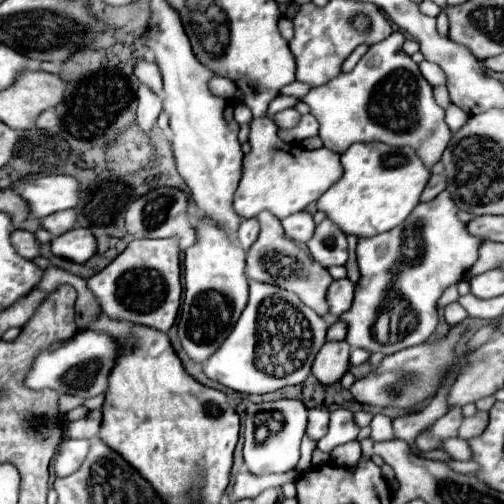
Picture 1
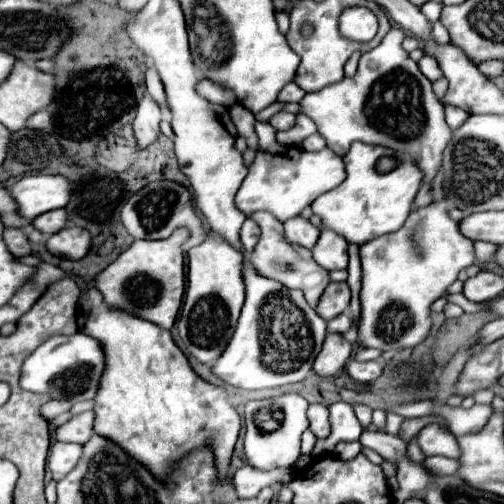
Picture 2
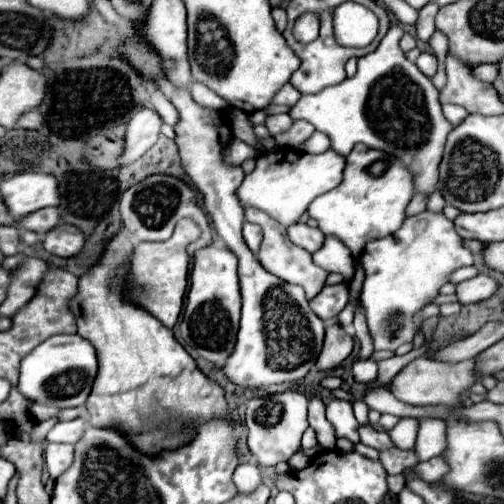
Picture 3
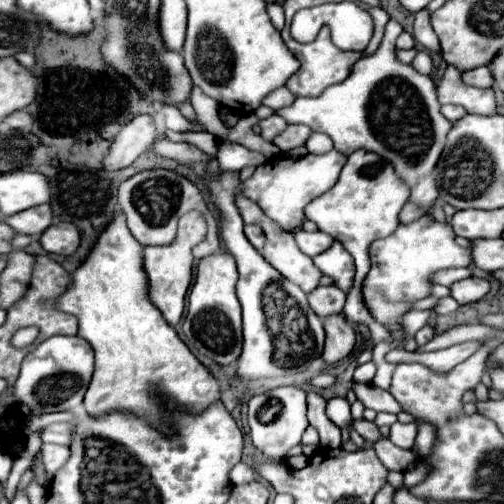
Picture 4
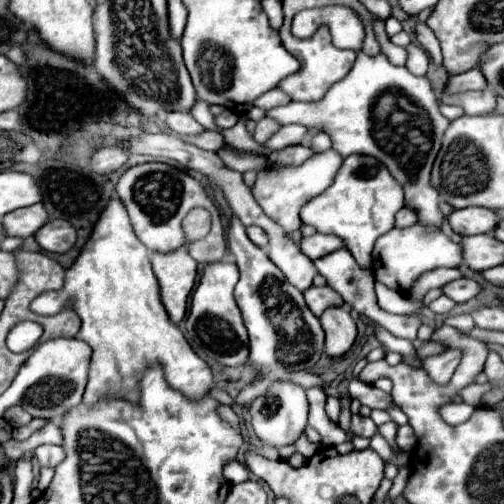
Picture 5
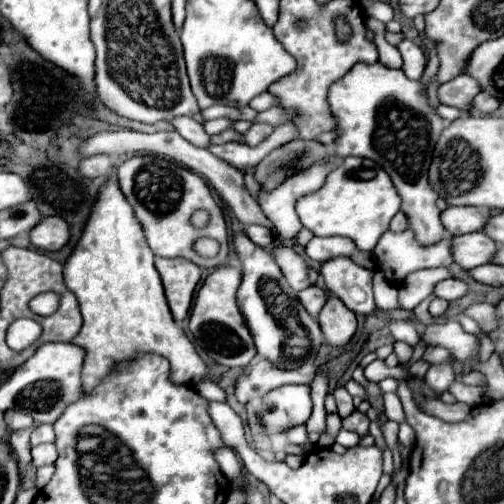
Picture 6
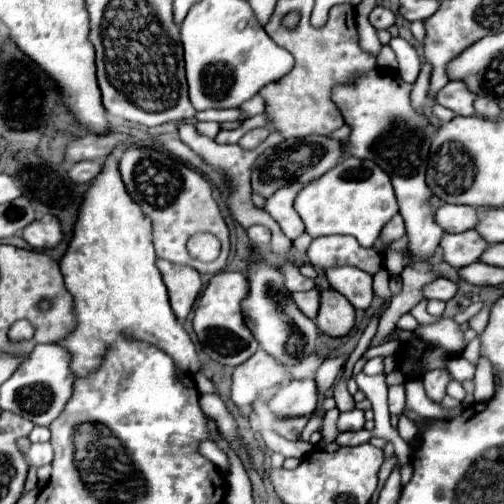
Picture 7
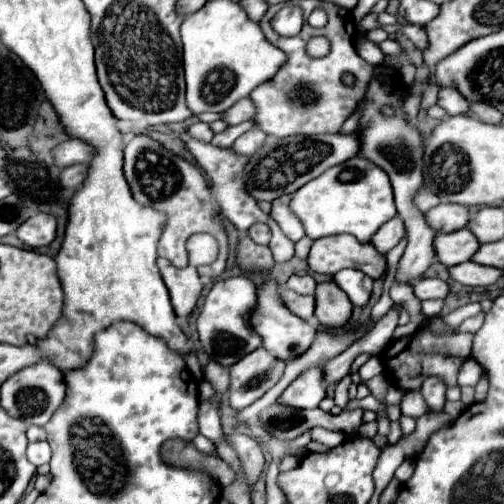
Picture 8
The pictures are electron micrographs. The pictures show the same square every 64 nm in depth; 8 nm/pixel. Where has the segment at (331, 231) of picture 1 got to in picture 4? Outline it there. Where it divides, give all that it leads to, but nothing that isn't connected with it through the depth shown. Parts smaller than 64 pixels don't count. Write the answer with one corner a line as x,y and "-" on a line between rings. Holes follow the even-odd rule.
332,242
332,246
328,250
324,250
322,254
318,254
314,258
314,264
326,274
332,276
338,288
344,288
344,292
348,292
352,288
352,280
354,280
354,260
352,256
344,250
344,246
340,242

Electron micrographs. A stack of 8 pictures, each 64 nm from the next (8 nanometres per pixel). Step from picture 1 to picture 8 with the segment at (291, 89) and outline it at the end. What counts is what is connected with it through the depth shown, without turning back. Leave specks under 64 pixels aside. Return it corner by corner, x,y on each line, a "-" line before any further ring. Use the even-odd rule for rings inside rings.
244,98
244,100
236,102
228,112
224,112
224,120
234,126
234,124
240,124
244,120
250,120
254,114
256,114
254,102
250,98

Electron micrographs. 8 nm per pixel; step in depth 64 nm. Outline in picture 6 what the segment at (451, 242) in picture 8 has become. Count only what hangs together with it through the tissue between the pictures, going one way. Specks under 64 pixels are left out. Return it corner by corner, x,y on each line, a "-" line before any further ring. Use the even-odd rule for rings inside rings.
484,232
464,234
452,238
452,252
456,264
460,264
466,270
472,270
476,266
490,264
494,254
498,252
498,244

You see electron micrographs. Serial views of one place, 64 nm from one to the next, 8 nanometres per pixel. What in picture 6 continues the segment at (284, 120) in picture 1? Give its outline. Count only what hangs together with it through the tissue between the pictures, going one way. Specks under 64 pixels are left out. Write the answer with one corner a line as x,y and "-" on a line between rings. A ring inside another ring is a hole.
256,122
256,124
248,130
248,134
244,134
244,142
246,142
248,146
256,146
256,144
260,144
266,136
270,136
272,132
274,132
274,126

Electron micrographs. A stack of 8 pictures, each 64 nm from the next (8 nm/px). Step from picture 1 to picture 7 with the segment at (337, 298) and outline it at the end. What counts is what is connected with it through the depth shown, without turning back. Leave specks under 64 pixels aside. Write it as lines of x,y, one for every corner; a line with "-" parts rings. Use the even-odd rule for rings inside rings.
312,288
308,292
294,292
292,300
296,300
296,306
308,316
308,318
316,318
318,308
320,308
320,290

